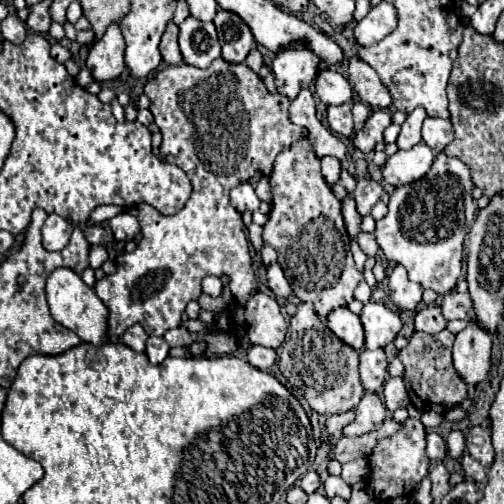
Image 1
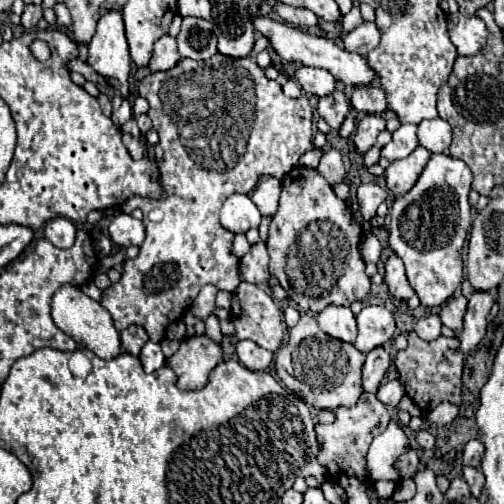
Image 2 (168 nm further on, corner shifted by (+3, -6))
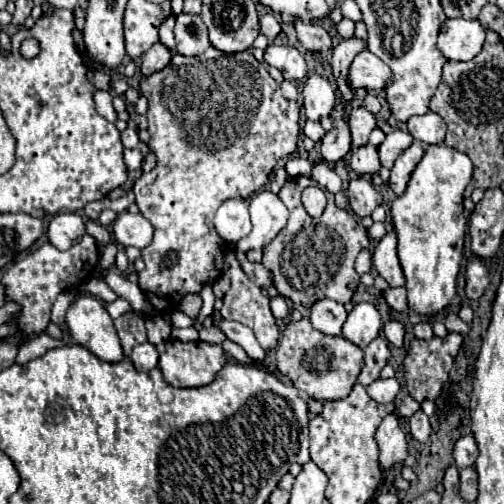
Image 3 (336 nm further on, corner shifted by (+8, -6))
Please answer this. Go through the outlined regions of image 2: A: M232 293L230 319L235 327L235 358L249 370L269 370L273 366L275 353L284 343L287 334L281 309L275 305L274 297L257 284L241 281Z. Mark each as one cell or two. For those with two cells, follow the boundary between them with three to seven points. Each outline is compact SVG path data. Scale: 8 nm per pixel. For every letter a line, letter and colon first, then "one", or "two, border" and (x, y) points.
A: two, border (235, 340), (252, 339), (274, 354)

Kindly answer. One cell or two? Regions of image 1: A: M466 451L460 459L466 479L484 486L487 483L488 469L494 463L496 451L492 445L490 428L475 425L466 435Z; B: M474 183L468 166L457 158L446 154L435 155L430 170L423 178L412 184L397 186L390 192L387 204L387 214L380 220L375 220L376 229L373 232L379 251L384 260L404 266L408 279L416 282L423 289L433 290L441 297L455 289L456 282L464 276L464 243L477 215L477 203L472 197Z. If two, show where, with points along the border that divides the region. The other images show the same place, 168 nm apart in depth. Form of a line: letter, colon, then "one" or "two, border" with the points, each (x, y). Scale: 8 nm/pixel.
A: two, border (466, 449), (476, 459), (487, 469)
B: one

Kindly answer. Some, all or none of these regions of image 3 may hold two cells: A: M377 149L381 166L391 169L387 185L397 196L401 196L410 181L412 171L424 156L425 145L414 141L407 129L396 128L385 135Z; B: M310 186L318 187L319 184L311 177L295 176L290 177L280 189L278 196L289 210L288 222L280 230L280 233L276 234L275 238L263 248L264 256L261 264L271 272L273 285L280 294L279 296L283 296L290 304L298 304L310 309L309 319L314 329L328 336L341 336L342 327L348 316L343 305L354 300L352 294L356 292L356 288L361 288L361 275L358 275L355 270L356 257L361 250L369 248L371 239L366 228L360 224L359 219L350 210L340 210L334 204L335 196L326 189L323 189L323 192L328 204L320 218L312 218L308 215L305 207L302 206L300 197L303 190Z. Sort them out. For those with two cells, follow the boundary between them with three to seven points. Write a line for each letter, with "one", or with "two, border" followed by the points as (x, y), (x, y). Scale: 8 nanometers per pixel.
A: two, border (413, 140), (393, 162), (391, 168)
B: two, border (342, 305), (331, 298), (324, 297), (316, 301), (309, 308)

